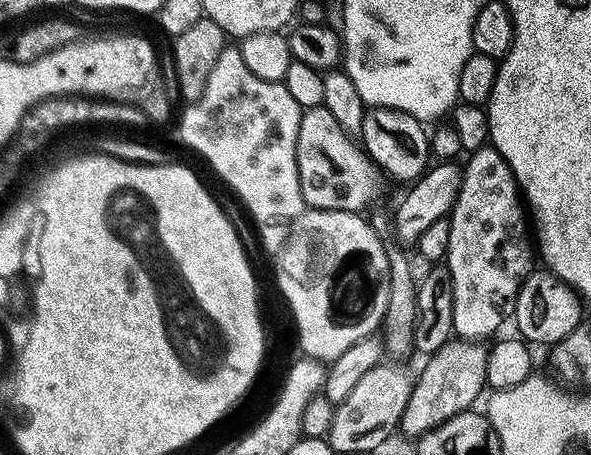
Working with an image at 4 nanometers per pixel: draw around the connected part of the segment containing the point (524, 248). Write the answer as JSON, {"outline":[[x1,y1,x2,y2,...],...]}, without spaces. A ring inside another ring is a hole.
{"outline":[[491,147,472,151,468,159,462,165,464,182,450,214,446,266,453,289,452,332,465,341,483,342,499,331,504,312,515,306,522,283,533,272,534,241,510,163]]}

